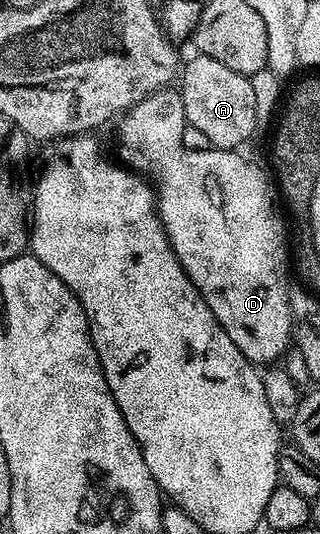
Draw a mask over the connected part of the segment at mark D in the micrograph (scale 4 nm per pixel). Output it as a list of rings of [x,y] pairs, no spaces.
[[[171,88],[159,89],[143,97],[119,118],[118,124],[124,157],[129,161],[125,162],[154,186],[160,221],[164,224],[168,242],[186,275],[194,287],[198,287],[210,311],[214,311],[214,319],[218,319],[226,335],[234,339],[234,347],[238,347],[253,365],[268,367],[279,362],[276,360],[294,341],[292,301],[288,298],[290,249],[284,246],[284,221],[276,210],[273,186],[272,189],[268,186],[263,171],[251,165],[240,151],[215,147],[187,149],[184,146],[184,104],[179,92]]]

